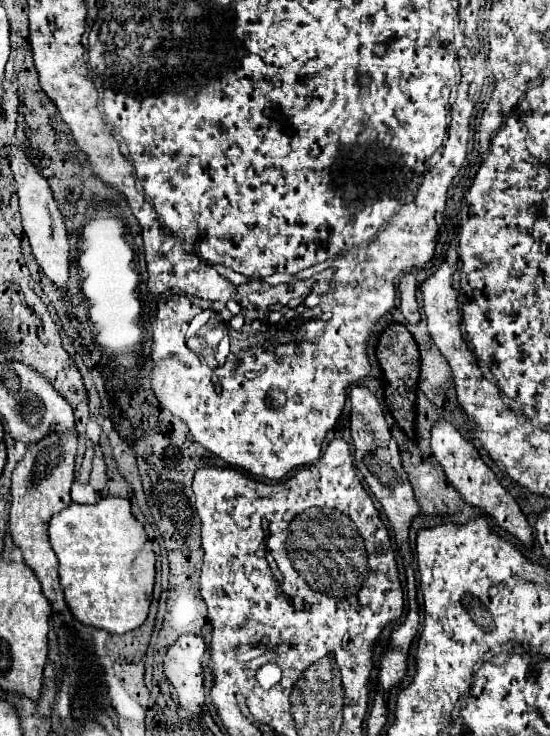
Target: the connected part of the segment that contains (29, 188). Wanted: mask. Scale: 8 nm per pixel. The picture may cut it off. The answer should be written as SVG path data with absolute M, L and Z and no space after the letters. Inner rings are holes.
M10 149L8 159L10 159L10 167L12 167L12 173L14 173L14 179L16 179L16 185L18 185L22 225L24 225L24 233L30 239L32 253L34 253L40 269L44 271L44 275L58 289L66 289L68 273L70 273L70 261L68 261L70 243L68 243L68 235L66 235L66 229L64 229L64 217L56 207L56 201L52 197L52 191L50 191L46 179L36 171L34 165L30 165L28 155L22 149Z

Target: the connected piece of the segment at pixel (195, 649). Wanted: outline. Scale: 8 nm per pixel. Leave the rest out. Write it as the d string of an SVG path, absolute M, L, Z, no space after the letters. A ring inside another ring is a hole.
M182 635L164 657L164 673L176 687L180 705L198 715L206 709L204 655L206 643L200 635Z

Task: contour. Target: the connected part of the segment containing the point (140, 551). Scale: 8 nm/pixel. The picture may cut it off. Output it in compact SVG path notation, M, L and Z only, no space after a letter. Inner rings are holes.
M104 497L94 505L68 505L50 521L50 543L60 563L66 603L80 623L124 635L146 621L156 557L144 527L132 515L128 499Z

